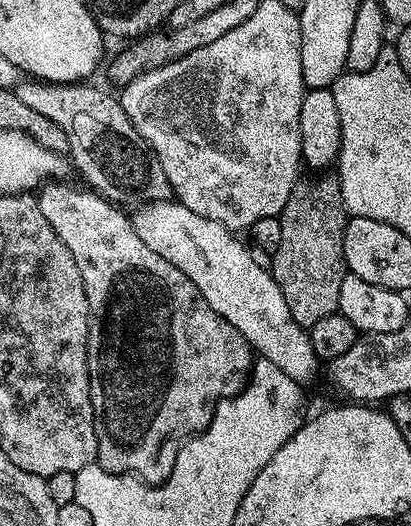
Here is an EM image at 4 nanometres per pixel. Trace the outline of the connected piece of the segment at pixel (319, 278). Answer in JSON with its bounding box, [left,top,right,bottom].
[270,174,349,329]

